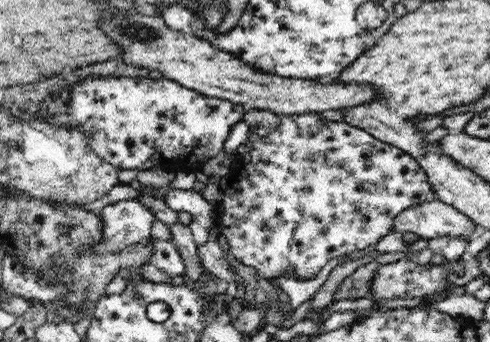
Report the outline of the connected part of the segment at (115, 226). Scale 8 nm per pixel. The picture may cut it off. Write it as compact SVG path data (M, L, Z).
M140 199L105 206L102 219L102 241L90 246L90 253L115 253L126 245L140 243L151 236L151 228L157 220Z

